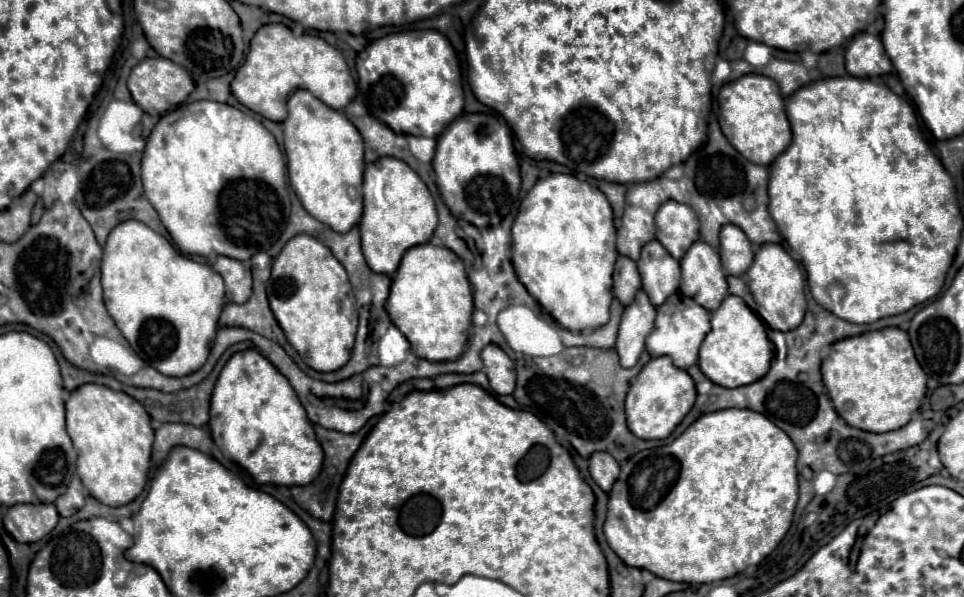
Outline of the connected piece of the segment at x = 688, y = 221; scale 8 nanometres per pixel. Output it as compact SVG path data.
M666 201L656 213L656 239L674 259L682 259L688 247L698 241L696 213L678 201Z

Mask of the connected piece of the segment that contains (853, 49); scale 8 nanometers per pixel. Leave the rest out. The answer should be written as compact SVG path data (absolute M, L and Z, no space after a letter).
M858 33L846 47L846 71L854 77L880 77L892 71L892 63L880 37Z

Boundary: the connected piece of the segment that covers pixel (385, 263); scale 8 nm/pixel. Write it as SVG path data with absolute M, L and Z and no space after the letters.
M380 157L374 163L366 165L362 195L364 195L364 213L360 219L362 253L366 255L366 263L374 273L392 275L398 269L402 255L410 247L430 241L438 223L434 199L424 181L416 175L416 171L396 157Z

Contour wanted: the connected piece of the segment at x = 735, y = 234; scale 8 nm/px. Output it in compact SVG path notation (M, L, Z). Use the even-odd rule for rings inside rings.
M726 225L720 231L720 259L726 275L744 275L754 259L752 243L738 225Z

